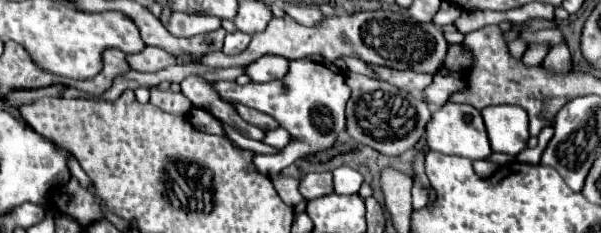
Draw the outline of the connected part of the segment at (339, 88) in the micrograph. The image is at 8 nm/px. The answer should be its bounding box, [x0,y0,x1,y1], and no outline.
[215,57,349,177]

